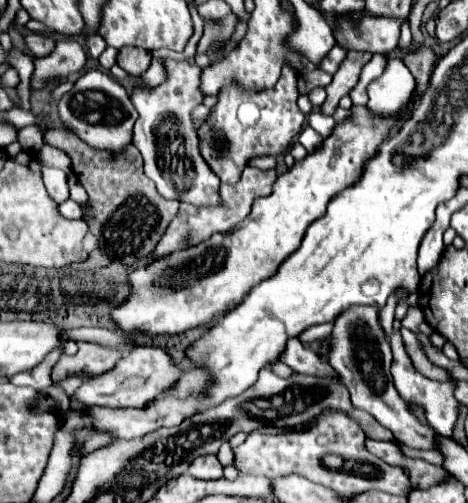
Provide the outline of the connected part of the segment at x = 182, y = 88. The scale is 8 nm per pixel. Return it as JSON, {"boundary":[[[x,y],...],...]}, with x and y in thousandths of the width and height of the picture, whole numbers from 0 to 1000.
{"boundary":[[[359,117],[359,161],[350,169],[333,177],[286,177],[286,185],[303,185],[282,185],[282,205],[291,221],[299,221],[286,249],[291,280],[282,284],[308,308],[308,344],[329,360],[346,392],[397,400],[419,412],[470,412],[479,408],[470,392],[470,356],[462,356],[436,316],[427,316],[419,260],[406,245],[406,217],[415,217],[436,193],[423,181],[423,161],[427,133],[419,125]]]}

